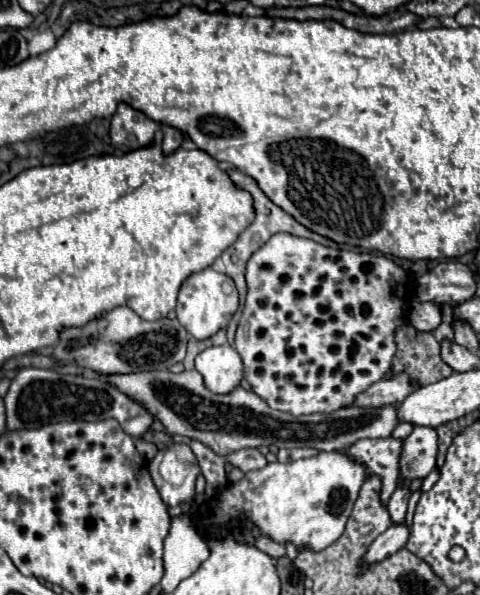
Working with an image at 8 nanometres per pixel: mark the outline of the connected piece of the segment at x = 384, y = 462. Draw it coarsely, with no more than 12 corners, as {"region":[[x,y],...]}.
{"region":[[360,439],[342,449],[382,479],[380,503],[398,487],[398,439]]}

